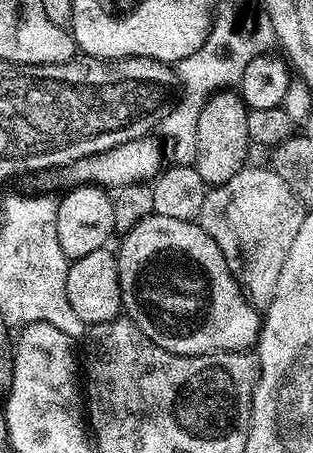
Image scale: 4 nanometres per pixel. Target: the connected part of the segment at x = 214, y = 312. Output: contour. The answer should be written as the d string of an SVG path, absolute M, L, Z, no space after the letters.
M149 216L132 225L121 237L122 245L116 248L118 258L118 277L120 278L120 294L122 295L122 312L134 325L143 332L148 339L156 342L173 356L199 356L209 352L245 352L253 349L258 342L258 333L262 331L262 316L259 309L250 303L244 295L239 281L234 279L228 270L226 259L220 254L216 242L194 220L181 220L180 218L164 218L163 216Z

